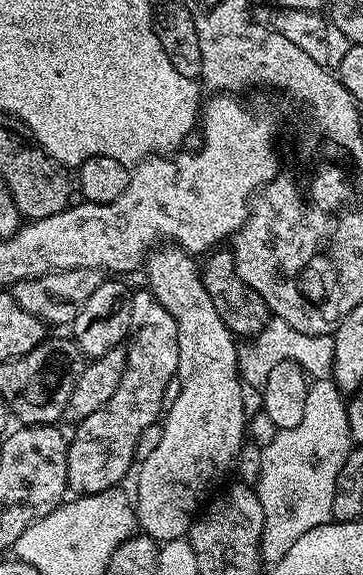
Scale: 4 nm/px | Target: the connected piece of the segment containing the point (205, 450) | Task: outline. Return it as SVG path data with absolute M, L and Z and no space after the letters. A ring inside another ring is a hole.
M160 245L148 252L148 258L143 264L142 271L148 274L148 283L146 283L147 290L152 292L154 297L158 297L158 301L162 301L162 305L170 317L174 317L174 321L178 325L178 369L176 370L176 377L180 379L181 392L178 398L175 399L174 405L168 410L162 419L161 440L158 447L154 449L150 457L139 461L136 475L136 495L134 491L134 510L136 513L136 522L139 530L150 538L156 540L157 544L163 545L174 541L175 539L182 539L187 536L188 530L192 527L194 516L201 510L202 504L209 498L208 490L211 489L212 483L216 483L223 477L227 471L233 470L236 455L240 451L240 446L246 441L246 414L244 415L244 387L240 377L240 366L236 360L238 354L238 343L231 331L222 321L222 317L218 313L218 309L214 305L214 301L210 297L210 293L204 287L204 276L202 274L202 267L199 262L195 263L193 256L182 250L181 247L175 245Z

